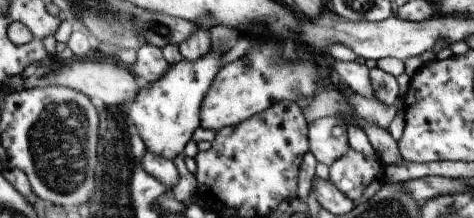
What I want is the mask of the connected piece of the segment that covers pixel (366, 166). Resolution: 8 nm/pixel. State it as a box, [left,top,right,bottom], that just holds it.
[329,148,385,201]

